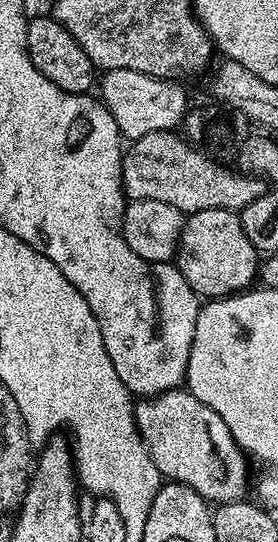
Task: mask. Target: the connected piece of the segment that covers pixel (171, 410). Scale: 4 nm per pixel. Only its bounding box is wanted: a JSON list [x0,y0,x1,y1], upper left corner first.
[134,387,247,503]

